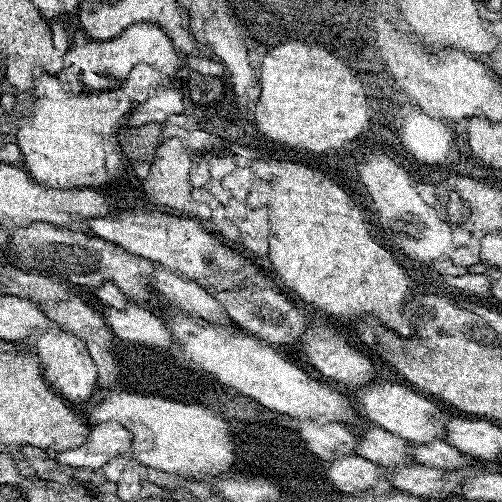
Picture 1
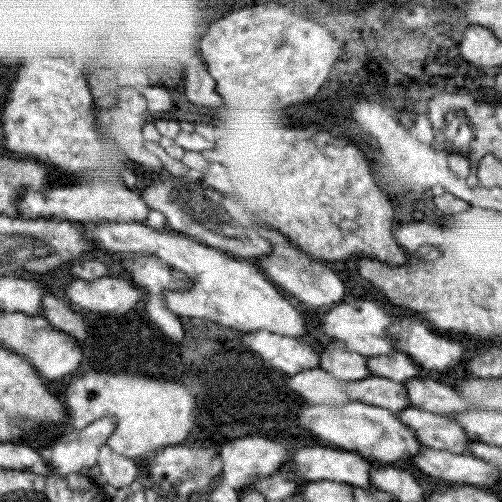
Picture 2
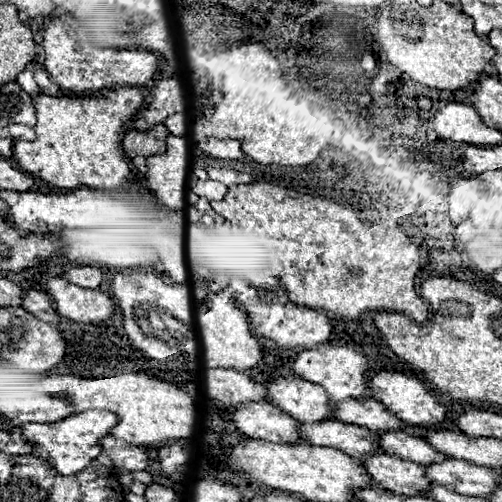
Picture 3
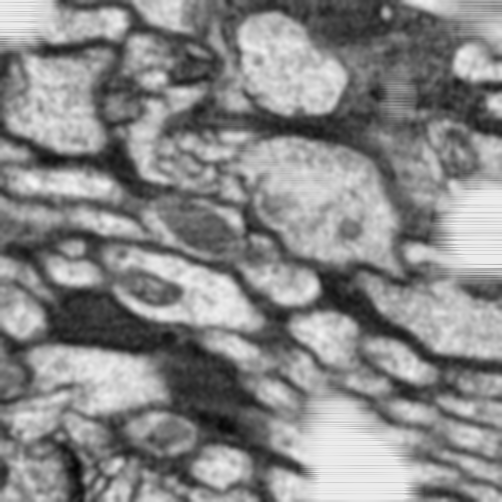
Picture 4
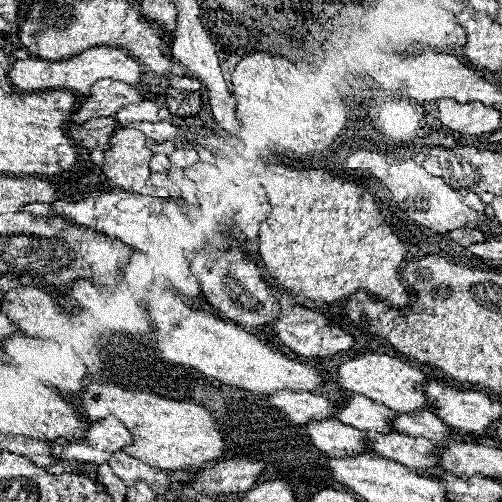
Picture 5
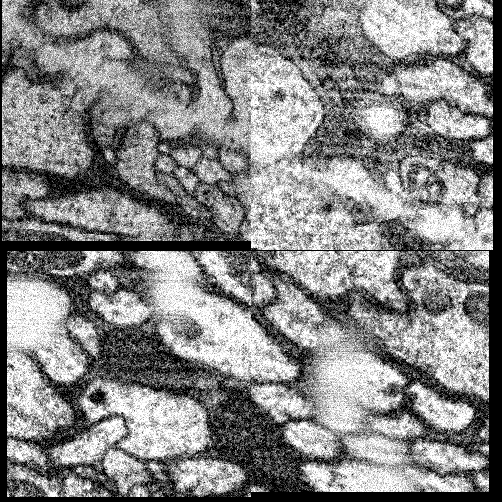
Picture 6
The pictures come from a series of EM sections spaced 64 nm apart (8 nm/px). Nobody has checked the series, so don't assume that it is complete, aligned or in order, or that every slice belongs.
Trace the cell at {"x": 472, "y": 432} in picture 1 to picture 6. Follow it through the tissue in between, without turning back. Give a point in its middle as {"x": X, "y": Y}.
{"x": 444, "y": 415}

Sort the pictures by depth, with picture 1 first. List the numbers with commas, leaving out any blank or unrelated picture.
1, 5, 6, 2, 4, 3

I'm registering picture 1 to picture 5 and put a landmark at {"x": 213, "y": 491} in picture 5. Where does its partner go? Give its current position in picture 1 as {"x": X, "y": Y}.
{"x": 213, "y": 499}

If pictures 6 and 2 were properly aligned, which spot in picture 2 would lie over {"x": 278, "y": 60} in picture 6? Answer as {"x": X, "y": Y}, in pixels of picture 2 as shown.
{"x": 277, "y": 13}

